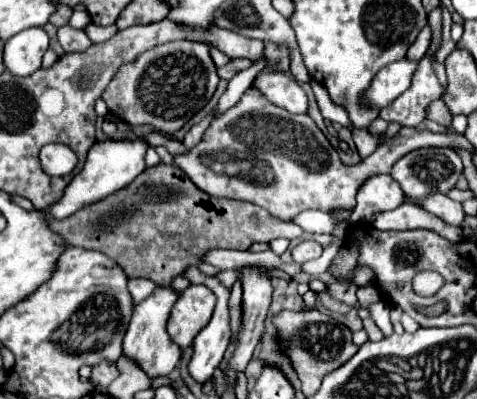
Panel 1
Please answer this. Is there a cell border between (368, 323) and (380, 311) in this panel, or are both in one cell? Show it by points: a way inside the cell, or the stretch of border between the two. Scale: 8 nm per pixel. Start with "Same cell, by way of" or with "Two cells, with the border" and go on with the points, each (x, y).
Two cells, with the border (370, 317), (380, 328), (385, 337)

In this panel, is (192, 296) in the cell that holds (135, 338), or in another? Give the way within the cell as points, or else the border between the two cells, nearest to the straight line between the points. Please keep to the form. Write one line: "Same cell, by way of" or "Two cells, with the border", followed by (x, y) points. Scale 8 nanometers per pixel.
Two cells, with the border (178, 293), (178, 299), (170, 312), (167, 331), (169, 337), (181, 349)

